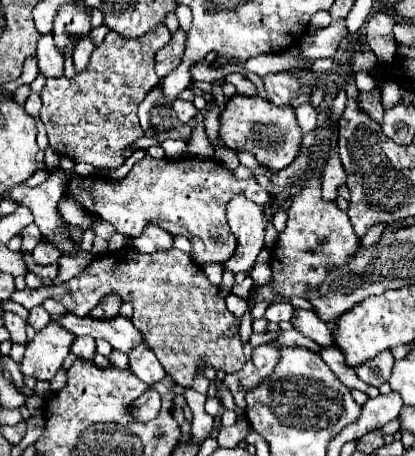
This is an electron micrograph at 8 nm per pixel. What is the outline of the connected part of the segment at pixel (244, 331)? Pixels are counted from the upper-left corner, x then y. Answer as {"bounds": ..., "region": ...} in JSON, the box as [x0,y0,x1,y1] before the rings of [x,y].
{"bounds":[240,298,252,344],"region":[[[248,298],[248,312],[244,314],[242,322],[240,322],[240,340],[242,344],[246,344],[250,340],[250,334],[252,334],[252,318],[250,318],[250,308],[252,308],[252,302]]]}

